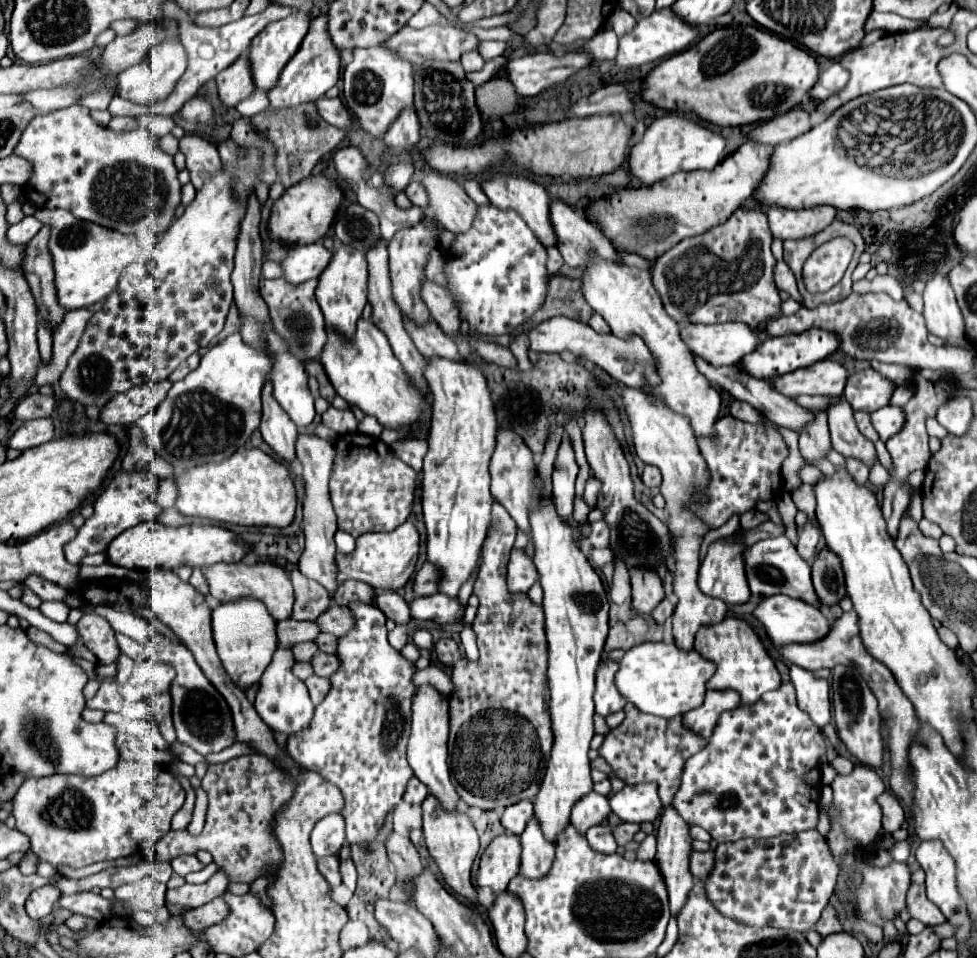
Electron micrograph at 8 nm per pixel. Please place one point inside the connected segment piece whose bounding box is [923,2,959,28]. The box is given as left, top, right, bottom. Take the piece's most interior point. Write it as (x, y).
(943, 20)

